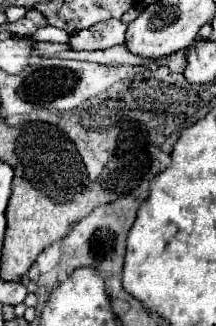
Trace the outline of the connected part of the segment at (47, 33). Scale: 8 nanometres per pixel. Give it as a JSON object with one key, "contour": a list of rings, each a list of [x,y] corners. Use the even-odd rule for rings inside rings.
{"contour":[[[45,26],[39,32],[31,34],[29,38],[37,40],[37,42],[41,42],[41,40],[43,42],[67,42],[69,40],[69,34],[63,32],[63,30],[59,30],[59,28],[55,28],[55,26]]]}

